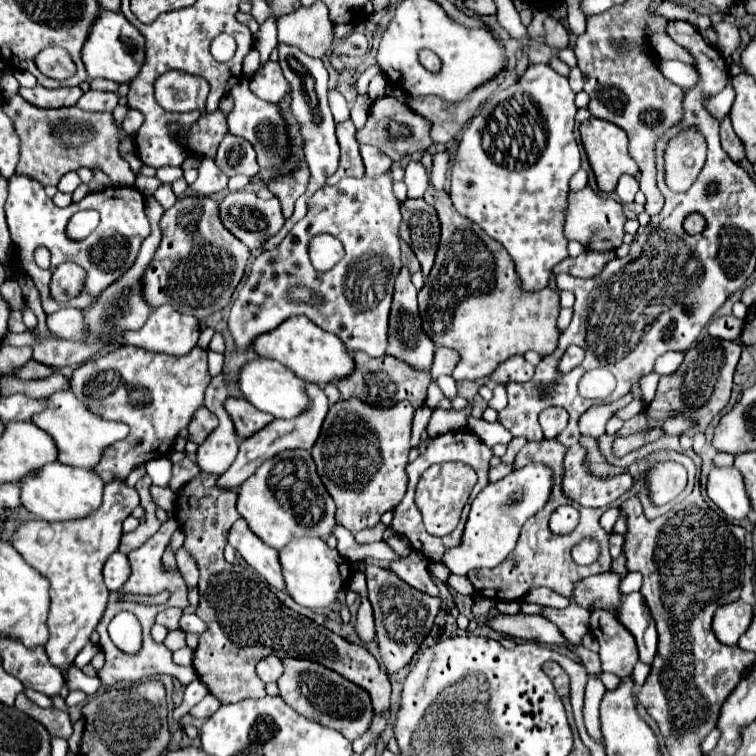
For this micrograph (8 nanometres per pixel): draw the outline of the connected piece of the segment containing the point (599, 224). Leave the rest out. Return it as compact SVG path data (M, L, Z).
M590 186L582 188L580 192L570 192L566 226L564 226L568 240L578 240L586 250L592 252L616 250L624 238L624 224L626 224L626 216L622 212L620 202L598 196L596 192L592 192Z

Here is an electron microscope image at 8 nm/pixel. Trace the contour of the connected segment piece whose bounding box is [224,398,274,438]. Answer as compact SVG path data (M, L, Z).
M228 398L224 402L224 408L228 410L228 414L236 426L236 434L240 438L250 438L252 434L256 434L258 430L262 430L266 424L270 424L274 420L274 416L254 408L250 402L240 400L240 398Z

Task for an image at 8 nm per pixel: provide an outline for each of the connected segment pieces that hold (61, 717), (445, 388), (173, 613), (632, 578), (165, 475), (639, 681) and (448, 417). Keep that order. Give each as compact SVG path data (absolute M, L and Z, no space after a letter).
M18 694L14 706L20 712L24 712L30 718L38 720L40 724L44 724L50 730L52 736L60 736L64 740L70 738L70 734L72 734L72 721L70 721L70 717L66 712L56 710L56 708L40 708L38 704L30 702L24 694Z
M442 375L436 379L436 383L448 400L454 400L454 396L456 396L456 382L454 382L452 376Z
M166 608L156 616L156 622L166 626L168 630L176 630L178 624L180 624L180 616L182 616L180 608Z
M630 572L630 574L626 576L626 580L622 580L620 590L628 594L628 592L634 592L634 590L640 590L640 586L642 586L642 574Z
M168 458L150 460L150 462L146 464L146 472L148 472L148 476L152 478L152 484L164 486L164 484L168 484L170 474L172 474L172 462L170 462Z
M638 662L638 664L634 666L632 678L634 678L634 682L636 682L636 686L638 686L638 688L644 684L644 680L648 678L648 674L650 674L650 666L648 666L648 664L642 664L642 662Z
M466 410L462 412L434 412L430 416L430 422L426 426L426 432L430 438L438 436L438 434L444 434L444 432L454 432L454 430L464 430L466 428Z

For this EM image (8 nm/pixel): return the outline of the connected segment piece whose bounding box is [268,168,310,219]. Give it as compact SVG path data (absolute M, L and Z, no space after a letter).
M304 168L300 172L294 172L292 176L284 176L268 184L268 190L274 192L274 196L281 202L284 218L292 216L296 200L306 192L308 178L310 178L310 172L308 168Z

